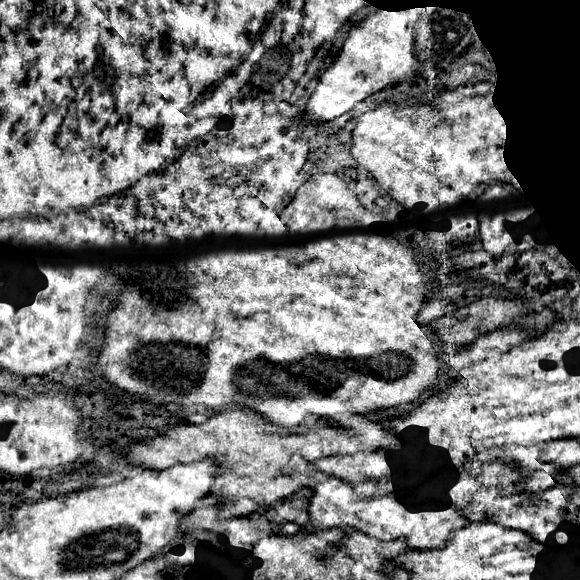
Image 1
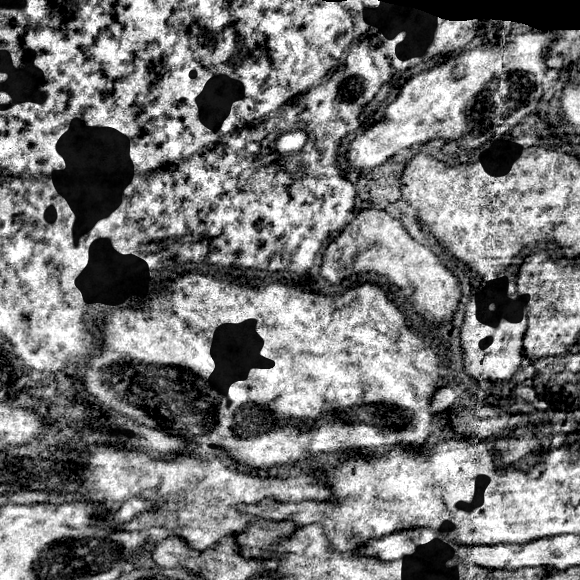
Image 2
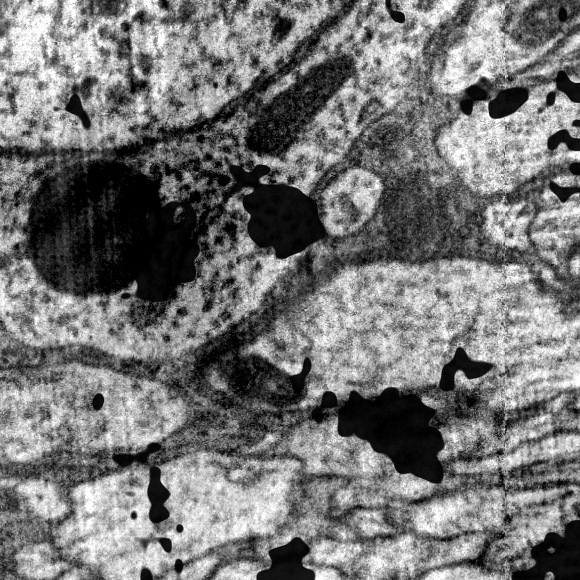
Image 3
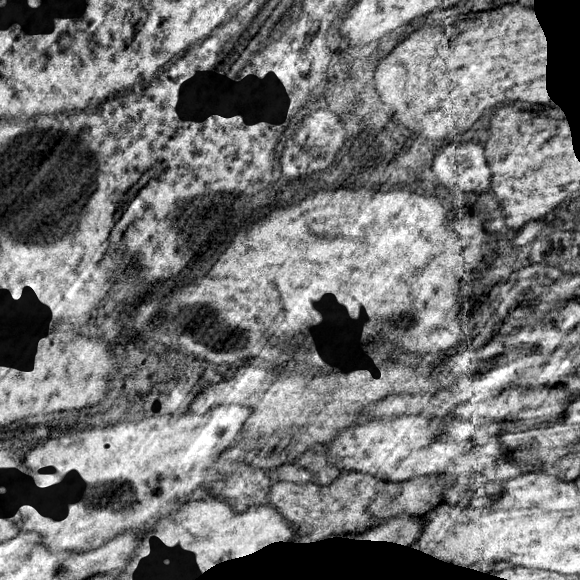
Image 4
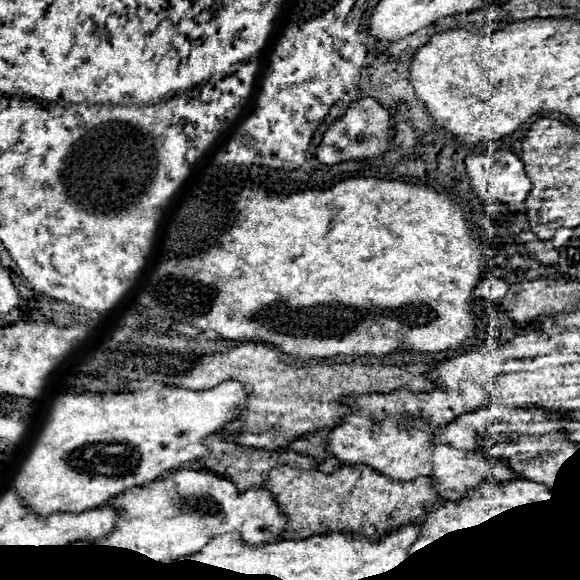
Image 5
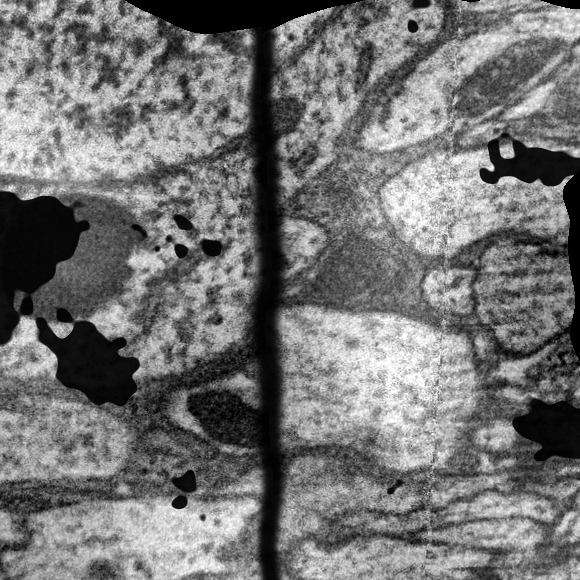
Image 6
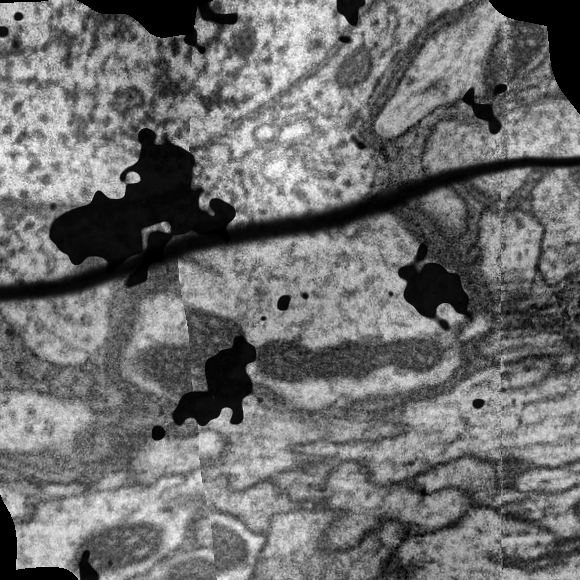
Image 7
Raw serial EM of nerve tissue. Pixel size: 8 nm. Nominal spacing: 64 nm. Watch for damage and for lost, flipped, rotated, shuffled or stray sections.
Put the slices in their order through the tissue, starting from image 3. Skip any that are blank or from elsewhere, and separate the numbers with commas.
3, 6, 4, 5, 1, 7, 2

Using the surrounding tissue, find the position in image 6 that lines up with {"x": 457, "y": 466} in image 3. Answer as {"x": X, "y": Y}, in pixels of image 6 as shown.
{"x": 377, "y": 520}

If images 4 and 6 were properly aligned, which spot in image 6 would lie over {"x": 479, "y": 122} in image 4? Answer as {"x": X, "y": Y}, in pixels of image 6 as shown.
{"x": 472, "y": 253}

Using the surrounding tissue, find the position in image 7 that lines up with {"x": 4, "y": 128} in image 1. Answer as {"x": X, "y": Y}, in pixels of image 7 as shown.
{"x": 64, "y": 124}

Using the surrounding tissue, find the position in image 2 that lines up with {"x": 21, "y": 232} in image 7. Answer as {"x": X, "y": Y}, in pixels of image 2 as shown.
{"x": 4, "y": 198}

